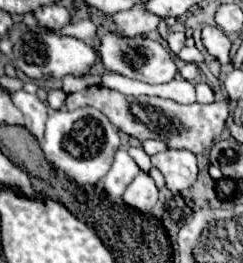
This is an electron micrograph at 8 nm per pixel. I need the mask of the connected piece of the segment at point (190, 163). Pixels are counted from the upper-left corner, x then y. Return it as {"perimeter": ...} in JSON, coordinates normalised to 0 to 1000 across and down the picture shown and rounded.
{"perimeter":[[[671,570],[621,593],[621,616],[663,646],[679,707],[704,730],[745,730],[811,684],[811,608],[770,570]]]}

